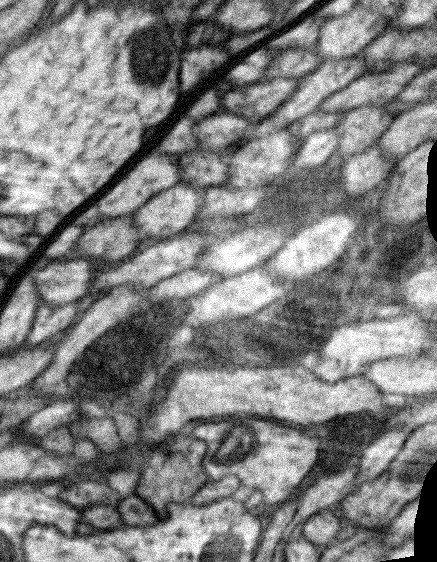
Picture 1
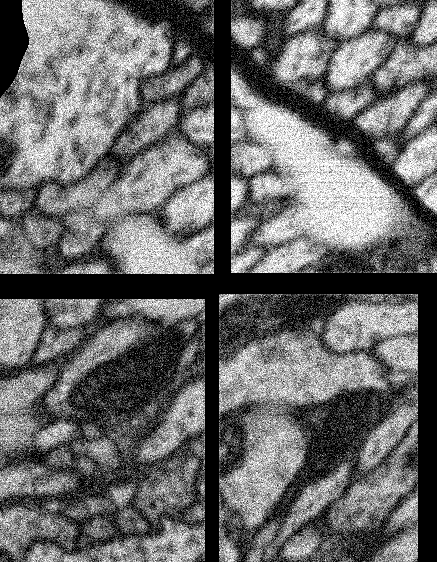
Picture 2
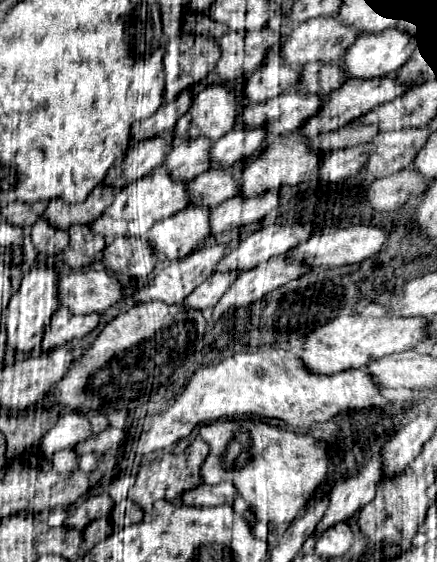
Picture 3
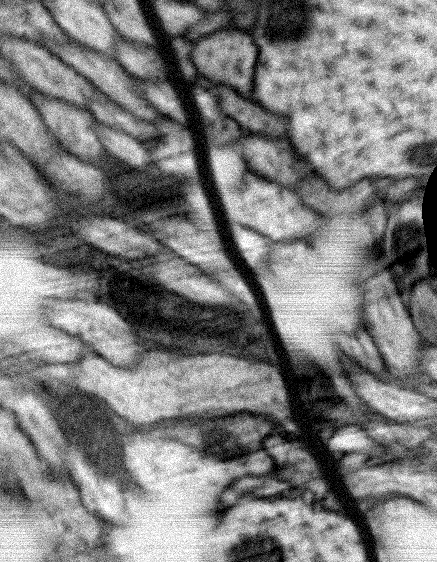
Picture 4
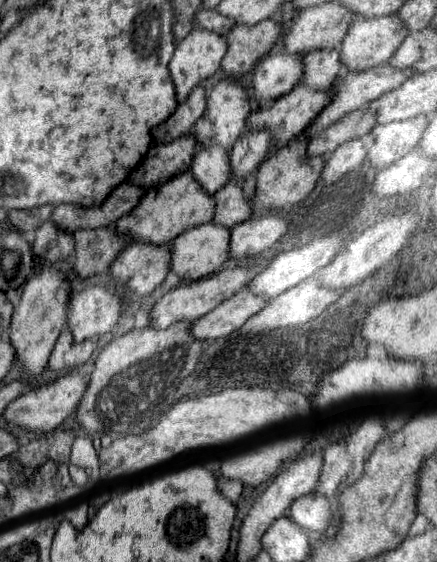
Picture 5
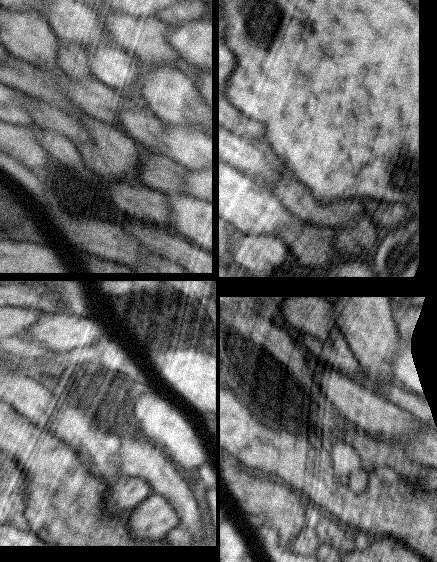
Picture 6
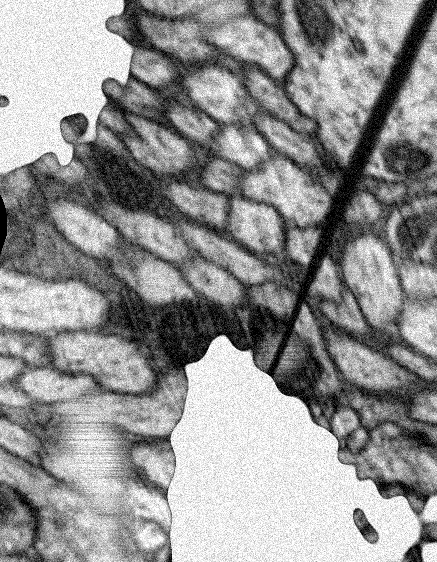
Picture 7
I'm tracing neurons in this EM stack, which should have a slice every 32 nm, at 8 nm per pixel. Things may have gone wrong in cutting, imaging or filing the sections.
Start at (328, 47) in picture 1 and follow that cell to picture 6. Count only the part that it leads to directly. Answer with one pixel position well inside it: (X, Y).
(28, 38)

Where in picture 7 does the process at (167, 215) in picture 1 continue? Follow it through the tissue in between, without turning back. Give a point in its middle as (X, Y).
(257, 227)

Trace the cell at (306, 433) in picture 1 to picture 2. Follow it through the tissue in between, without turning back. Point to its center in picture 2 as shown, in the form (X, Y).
(267, 463)

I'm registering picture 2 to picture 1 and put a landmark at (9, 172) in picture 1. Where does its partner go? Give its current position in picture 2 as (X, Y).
(14, 129)

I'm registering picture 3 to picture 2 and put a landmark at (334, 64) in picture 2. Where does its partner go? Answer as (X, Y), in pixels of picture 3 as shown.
(347, 58)

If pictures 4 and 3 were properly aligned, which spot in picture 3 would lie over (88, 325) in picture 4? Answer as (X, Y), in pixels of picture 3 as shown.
(360, 343)

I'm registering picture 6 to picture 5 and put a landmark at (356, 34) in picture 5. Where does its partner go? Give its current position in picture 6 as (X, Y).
(45, 32)

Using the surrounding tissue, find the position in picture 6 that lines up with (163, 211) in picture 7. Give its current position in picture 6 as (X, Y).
(103, 212)

